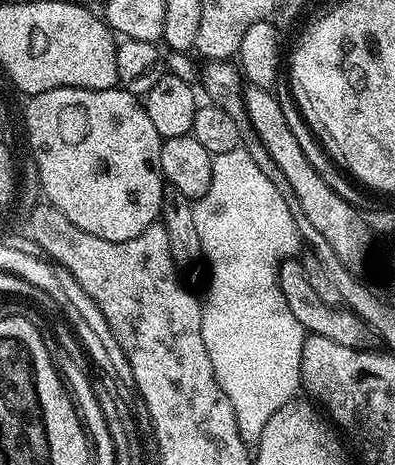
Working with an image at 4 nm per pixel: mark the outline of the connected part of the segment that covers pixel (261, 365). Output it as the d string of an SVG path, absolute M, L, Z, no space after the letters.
M243 146L230 153L213 155L210 189L195 200L192 212L194 225L198 225L198 241L202 241L200 254L212 274L208 279L208 303L206 299L202 307L202 341L206 341L206 353L210 353L214 377L230 405L234 405L240 435L245 443L252 445L259 440L262 429L266 429L266 421L282 405L297 398L302 387L300 370L306 332L298 325L298 317L290 313L290 305L286 305L280 288L280 264L285 257L296 253L302 238L273 181L258 169Z

